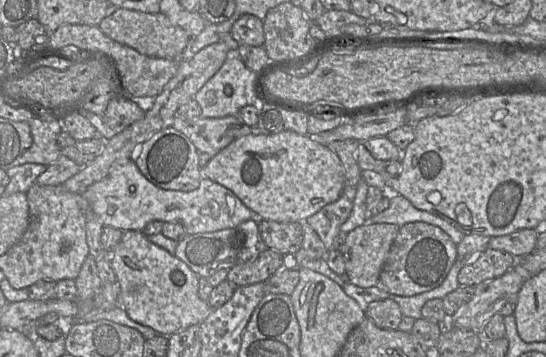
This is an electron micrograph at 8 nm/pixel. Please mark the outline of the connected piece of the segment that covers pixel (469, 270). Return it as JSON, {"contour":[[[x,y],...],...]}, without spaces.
{"contour":[[[487,248],[461,268],[458,281],[460,285],[478,285],[502,276],[515,264],[516,258],[509,252]]]}

